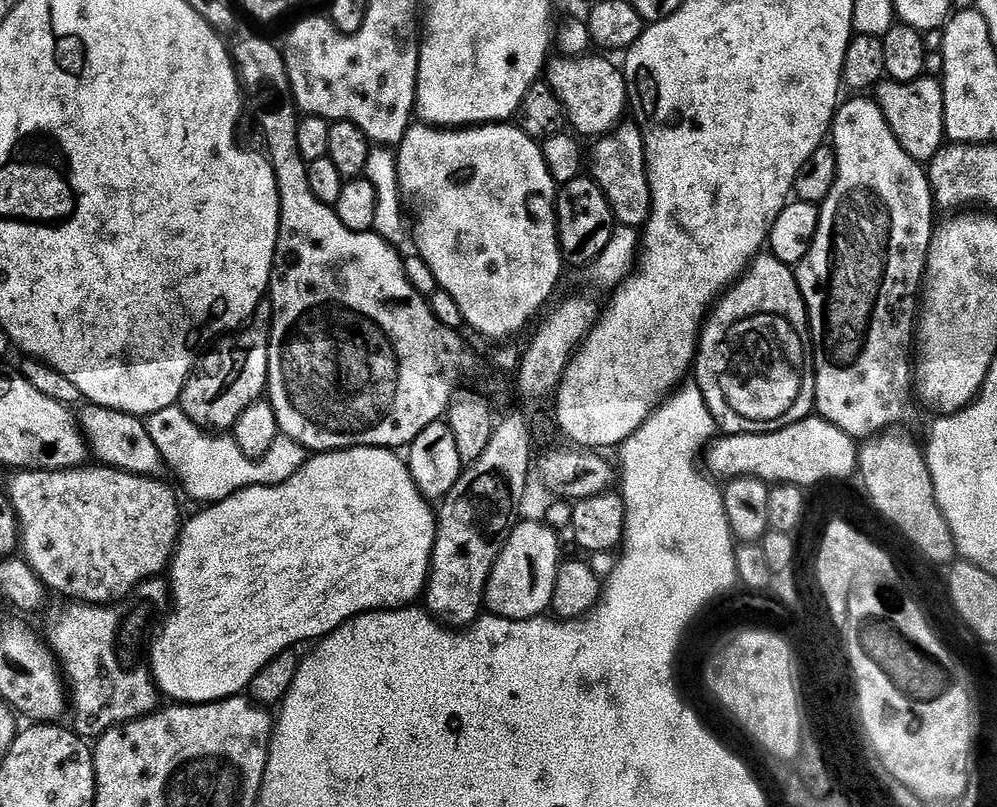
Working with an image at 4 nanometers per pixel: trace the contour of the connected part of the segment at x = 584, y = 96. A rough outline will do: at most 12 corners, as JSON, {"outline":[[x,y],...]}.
{"outline":[[594,54],[561,55],[546,81],[571,131],[599,138],[625,119],[628,82]]}

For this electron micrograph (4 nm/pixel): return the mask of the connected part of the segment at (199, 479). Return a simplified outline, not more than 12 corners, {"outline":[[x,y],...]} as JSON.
{"outline":[[179,406],[146,417],[169,473],[200,506],[281,484],[310,459],[280,434],[260,460]]}

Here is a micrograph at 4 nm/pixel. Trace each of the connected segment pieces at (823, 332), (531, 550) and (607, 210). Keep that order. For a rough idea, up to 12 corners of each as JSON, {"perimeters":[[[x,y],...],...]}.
{"perimeters":[[[875,99],[794,271],[815,411],[908,416],[932,185]],[[522,520],[484,591],[507,620],[543,617],[562,571],[557,529]],[[581,174],[556,198],[560,254],[594,263],[617,225],[595,180]]]}

